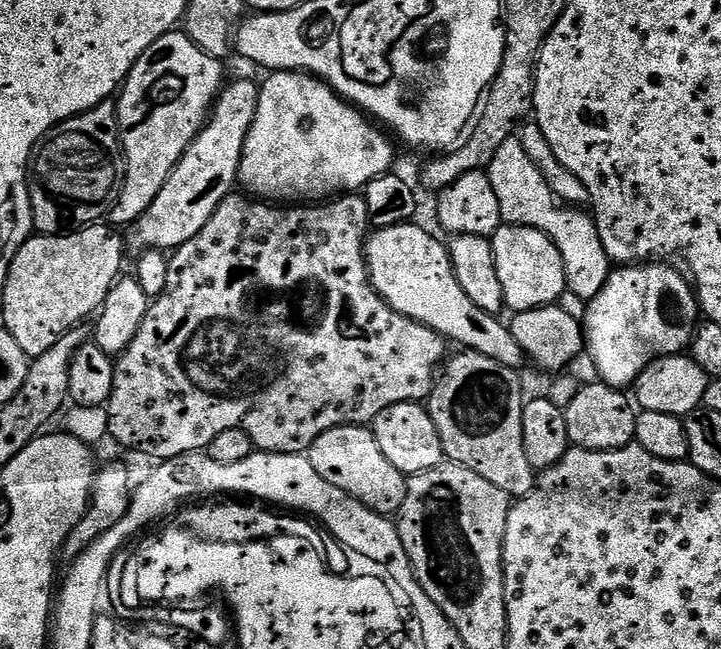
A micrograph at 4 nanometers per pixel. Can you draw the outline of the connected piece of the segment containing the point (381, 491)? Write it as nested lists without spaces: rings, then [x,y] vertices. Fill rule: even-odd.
[[[364,426],[326,430],[308,447],[306,455],[310,466],[314,466],[314,470],[318,470],[318,474],[330,482],[330,486],[338,486],[338,490],[350,494],[370,510],[387,517],[400,511],[406,498],[408,480],[394,466],[394,462],[382,454],[382,446],[378,446],[375,431]]]

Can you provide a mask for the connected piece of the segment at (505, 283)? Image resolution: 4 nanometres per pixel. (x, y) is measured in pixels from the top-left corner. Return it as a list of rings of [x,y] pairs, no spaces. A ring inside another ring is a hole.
[[[504,224],[490,239],[504,302],[513,313],[555,305],[559,301],[556,299],[565,295],[566,274],[562,254],[558,254],[558,246],[554,246],[546,234],[526,226]]]

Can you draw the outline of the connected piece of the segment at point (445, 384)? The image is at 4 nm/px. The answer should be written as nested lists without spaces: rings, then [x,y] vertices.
[[[467,350],[457,351],[457,356],[449,355],[435,377],[432,394],[426,401],[428,413],[438,430],[438,438],[444,447],[445,457],[451,463],[466,466],[474,474],[482,474],[486,482],[494,482],[510,498],[528,496],[538,484],[538,472],[530,466],[522,442],[522,414],[526,403],[524,388],[520,385],[521,373],[515,368],[502,366],[486,354]]]

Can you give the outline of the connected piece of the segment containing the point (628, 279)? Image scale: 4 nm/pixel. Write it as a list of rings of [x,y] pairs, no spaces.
[[[645,262],[617,267],[609,271],[606,286],[602,286],[600,293],[587,301],[588,313],[582,316],[586,352],[592,355],[592,364],[600,375],[597,377],[611,388],[624,390],[627,384],[628,387],[635,385],[637,378],[657,360],[681,355],[692,343],[702,316],[700,305],[696,303],[689,277],[679,267],[670,265],[668,262]]]

